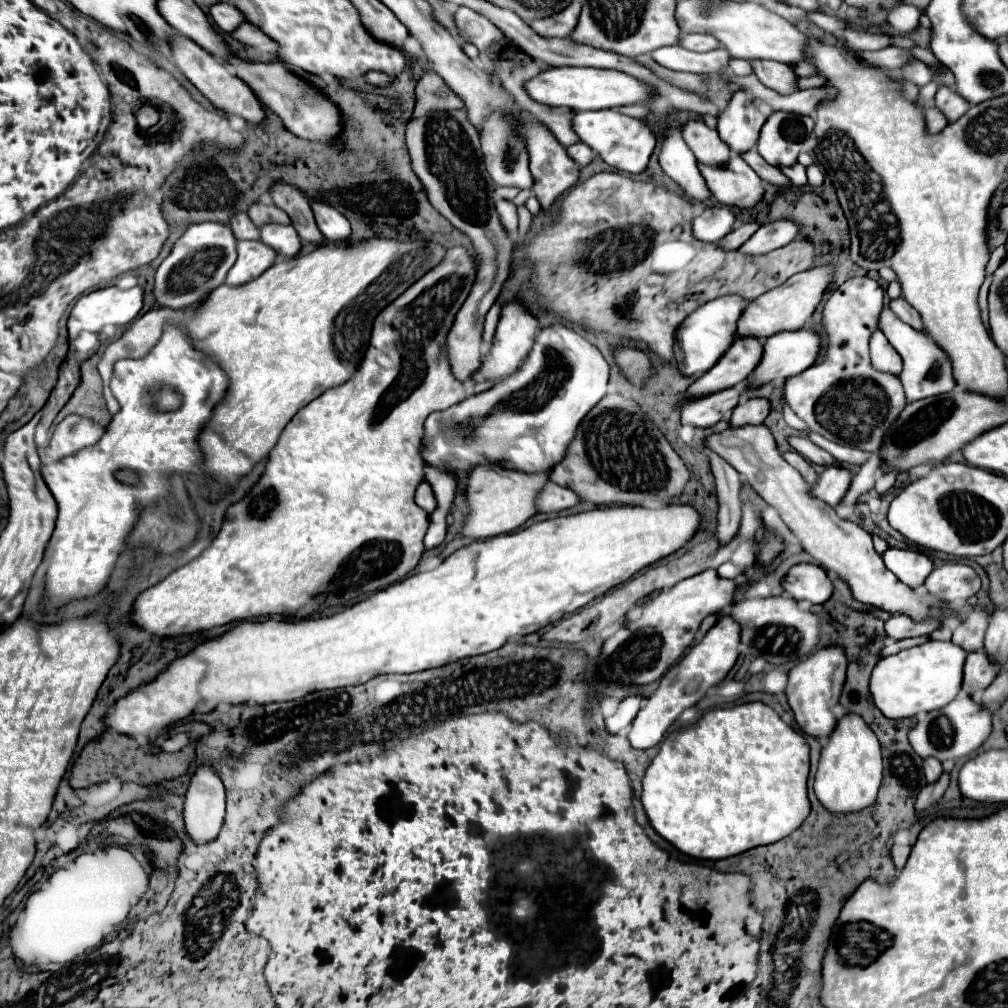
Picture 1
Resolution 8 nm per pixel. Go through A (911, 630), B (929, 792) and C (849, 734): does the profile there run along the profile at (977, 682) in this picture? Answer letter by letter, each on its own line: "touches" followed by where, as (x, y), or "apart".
A: apart
B: apart
C: apart

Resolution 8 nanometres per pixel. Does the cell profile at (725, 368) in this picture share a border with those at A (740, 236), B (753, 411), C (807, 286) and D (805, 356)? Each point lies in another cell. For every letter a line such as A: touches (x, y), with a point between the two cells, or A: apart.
A: apart
B: apart
C: touches (750, 336)
D: touches (759, 361)

